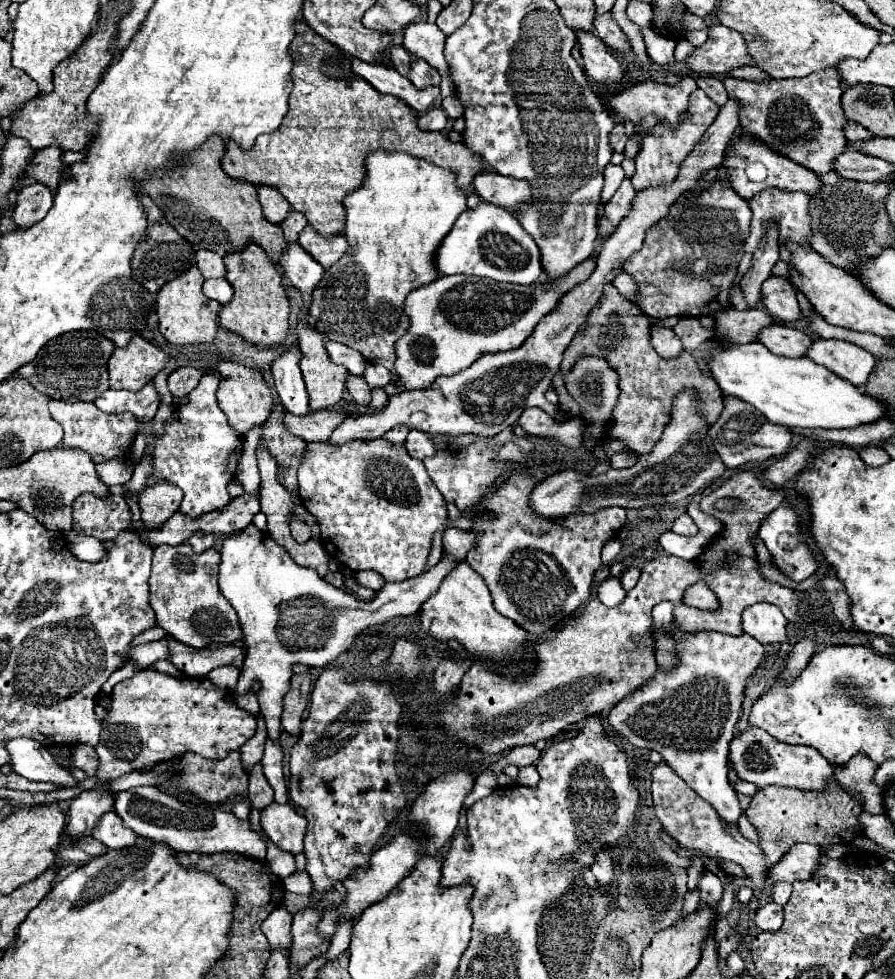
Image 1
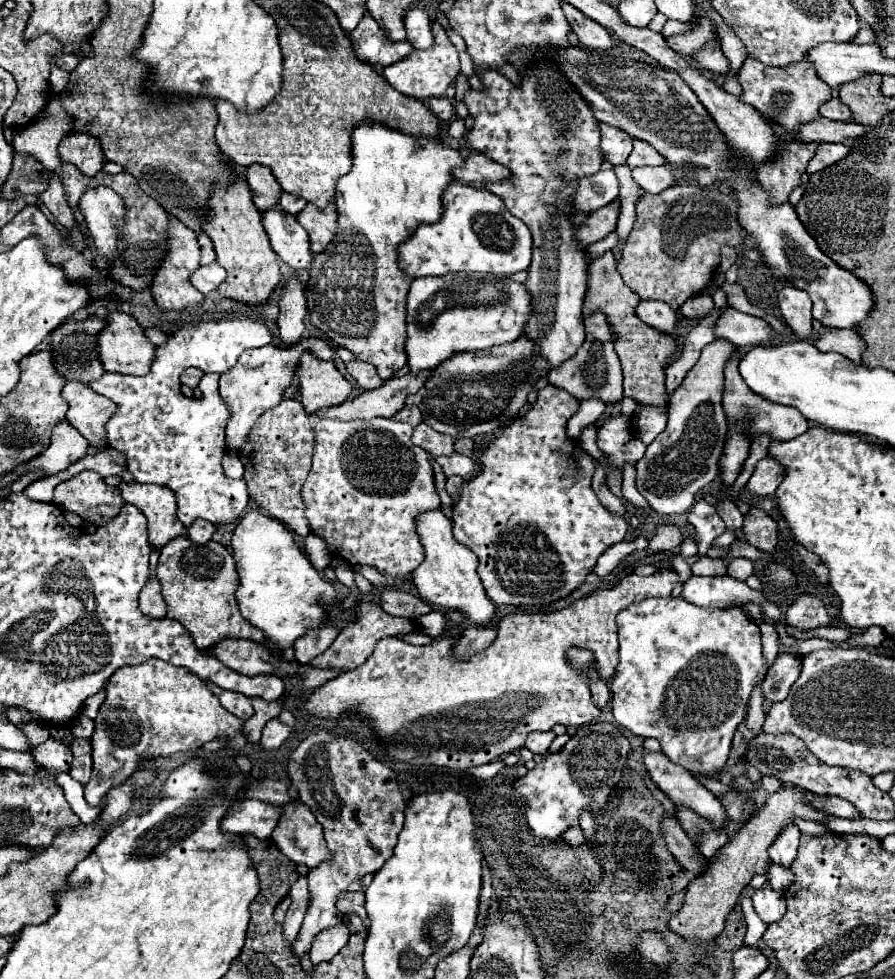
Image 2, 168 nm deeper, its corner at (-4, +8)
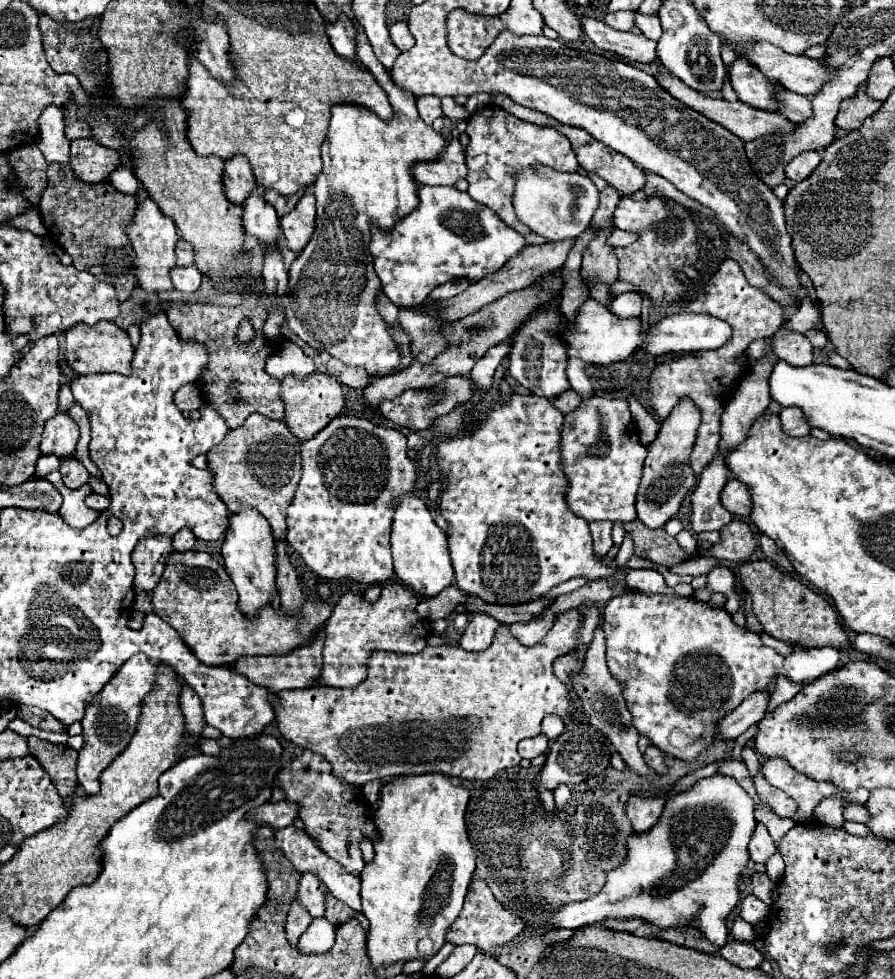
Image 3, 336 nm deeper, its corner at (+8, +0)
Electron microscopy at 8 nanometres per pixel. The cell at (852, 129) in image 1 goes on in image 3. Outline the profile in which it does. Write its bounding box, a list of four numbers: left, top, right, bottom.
[777,92,811,124]

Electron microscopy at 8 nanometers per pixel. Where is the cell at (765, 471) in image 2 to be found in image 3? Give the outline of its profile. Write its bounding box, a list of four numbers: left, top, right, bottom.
[721,478,753,516]

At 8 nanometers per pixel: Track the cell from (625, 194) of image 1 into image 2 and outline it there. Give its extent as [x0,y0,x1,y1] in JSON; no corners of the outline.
[575,202,619,250]

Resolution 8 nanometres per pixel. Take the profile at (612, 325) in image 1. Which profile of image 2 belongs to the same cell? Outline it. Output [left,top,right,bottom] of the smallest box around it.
[583,252,675,406]

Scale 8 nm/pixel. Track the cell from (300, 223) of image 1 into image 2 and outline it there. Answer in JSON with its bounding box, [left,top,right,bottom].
[279,192,305,216]

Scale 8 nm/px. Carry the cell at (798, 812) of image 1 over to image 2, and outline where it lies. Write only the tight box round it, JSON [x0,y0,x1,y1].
[669,788,827,942]

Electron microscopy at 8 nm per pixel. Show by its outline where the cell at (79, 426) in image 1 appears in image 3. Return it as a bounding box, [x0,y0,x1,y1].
[59,386,73,412]

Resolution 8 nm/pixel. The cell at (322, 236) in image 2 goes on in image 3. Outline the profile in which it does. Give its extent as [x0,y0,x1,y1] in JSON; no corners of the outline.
[281,190,317,254]

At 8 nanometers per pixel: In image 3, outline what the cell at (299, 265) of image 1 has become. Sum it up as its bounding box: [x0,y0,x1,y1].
[243,190,281,246]

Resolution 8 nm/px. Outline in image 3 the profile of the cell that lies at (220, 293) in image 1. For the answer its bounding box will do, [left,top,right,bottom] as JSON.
[171,264,203,294]

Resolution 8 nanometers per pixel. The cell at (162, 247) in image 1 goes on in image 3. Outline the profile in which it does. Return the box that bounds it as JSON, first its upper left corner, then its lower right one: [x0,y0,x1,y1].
[39,164,137,302]

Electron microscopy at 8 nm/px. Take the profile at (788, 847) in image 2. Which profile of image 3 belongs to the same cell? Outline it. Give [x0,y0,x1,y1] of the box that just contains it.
[749,824,775,864]

